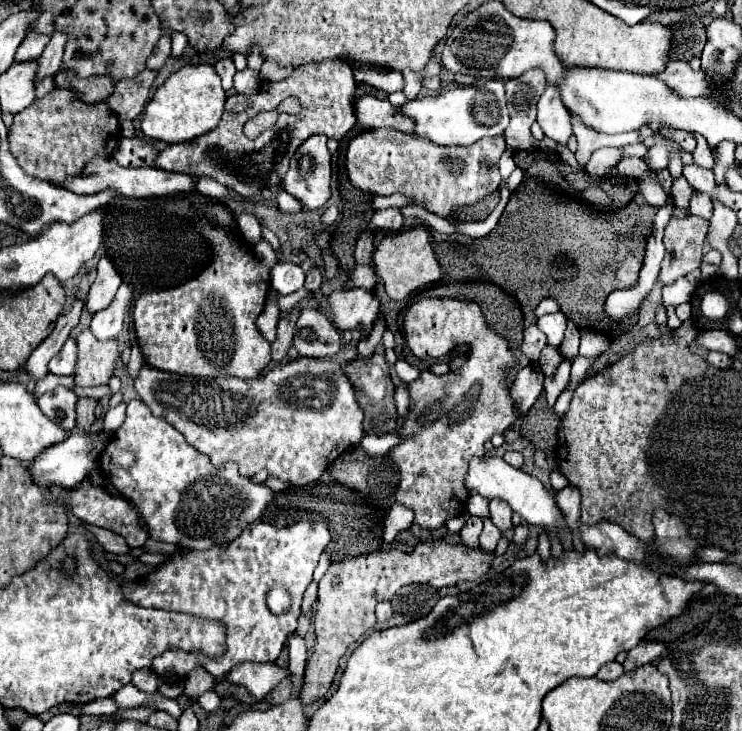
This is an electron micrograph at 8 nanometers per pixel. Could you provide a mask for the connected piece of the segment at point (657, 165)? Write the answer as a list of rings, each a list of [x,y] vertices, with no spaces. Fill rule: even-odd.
[[[655,132],[654,137],[656,144],[648,149],[648,158],[645,162],[650,170],[657,172],[667,168],[667,157],[670,157],[669,145],[672,140],[667,139],[659,132]]]

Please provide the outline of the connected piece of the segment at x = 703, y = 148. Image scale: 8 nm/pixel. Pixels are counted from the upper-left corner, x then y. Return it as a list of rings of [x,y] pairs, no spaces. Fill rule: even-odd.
[[[694,134],[694,137],[697,143],[696,149],[692,153],[694,164],[712,170],[714,168],[714,160],[712,160],[712,154],[710,154],[710,148],[706,144],[706,139],[700,134]]]

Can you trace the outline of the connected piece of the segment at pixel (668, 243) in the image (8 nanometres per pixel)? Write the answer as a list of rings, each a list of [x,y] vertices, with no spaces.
[[[680,216],[668,222],[664,232],[666,256],[660,270],[662,284],[674,282],[676,278],[700,268],[706,232],[708,220],[700,216]]]

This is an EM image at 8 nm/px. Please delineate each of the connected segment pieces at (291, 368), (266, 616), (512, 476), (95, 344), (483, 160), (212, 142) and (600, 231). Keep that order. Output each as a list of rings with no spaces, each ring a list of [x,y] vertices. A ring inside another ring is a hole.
[[[300,356],[248,382],[238,378],[182,376],[142,364],[134,380],[134,388],[154,412],[154,416],[168,420],[176,430],[186,436],[186,440],[194,448],[210,456],[212,464],[234,460],[238,462],[238,468],[244,476],[256,474],[258,470],[266,468],[272,476],[278,476],[280,480],[286,480],[294,486],[306,486],[310,482],[316,482],[328,468],[328,464],[338,458],[338,454],[342,454],[348,446],[356,446],[364,436],[364,412],[356,402],[354,386],[346,378],[342,366],[332,360]]]
[[[258,522],[258,524],[252,524],[250,530],[242,532],[242,536],[238,536],[228,548],[214,546],[204,552],[186,550],[186,554],[172,556],[162,566],[158,566],[156,572],[148,574],[148,578],[144,582],[124,584],[124,596],[138,606],[184,612],[184,614],[204,618],[204,620],[218,620],[228,628],[228,648],[222,654],[222,658],[208,658],[200,652],[184,652],[184,650],[164,652],[158,658],[154,658],[152,670],[158,676],[168,676],[172,672],[174,678],[182,680],[188,676],[190,670],[194,670],[198,664],[202,664],[214,678],[220,678],[220,676],[228,674],[234,664],[240,664],[240,662],[274,662],[278,658],[278,654],[282,652],[288,636],[296,630],[304,590],[310,584],[312,572],[318,564],[320,554],[326,550],[328,542],[330,542],[330,530],[324,522],[298,522],[288,528],[274,528],[266,522]],[[274,582],[284,584],[292,594],[292,606],[290,606],[288,614],[276,616],[266,608],[266,594]]]
[[[482,456],[482,458],[472,458],[468,464],[468,472],[466,472],[466,488],[472,494],[480,494],[488,500],[492,498],[502,498],[504,502],[508,502],[512,506],[514,512],[518,512],[528,524],[538,526],[538,528],[554,528],[560,532],[562,526],[566,526],[564,516],[560,512],[560,508],[556,506],[556,492],[546,488],[538,478],[506,464],[502,458],[498,456]]]
[[[82,330],[76,338],[78,360],[74,368],[76,386],[102,386],[108,384],[112,372],[118,368],[118,342],[116,340],[96,340],[90,330]]]
[[[376,128],[362,132],[350,142],[346,168],[356,188],[366,188],[364,192],[374,196],[392,196],[400,192],[416,198],[416,202],[432,214],[446,218],[454,206],[474,204],[498,190],[498,160],[504,148],[504,136],[482,138],[472,146],[438,146],[394,128]]]
[[[330,58],[330,60],[322,60],[322,62],[310,62],[310,64],[302,64],[298,66],[288,78],[278,80],[278,82],[260,82],[260,88],[246,96],[246,94],[230,94],[226,98],[224,104],[224,114],[220,124],[212,130],[206,132],[194,140],[182,142],[182,144],[172,144],[166,146],[156,160],[156,166],[168,172],[182,172],[182,174],[190,174],[190,176],[210,176],[214,180],[218,180],[220,184],[224,184],[226,188],[238,192],[244,198],[258,198],[262,188],[276,188],[282,182],[282,176],[286,174],[286,168],[290,164],[290,158],[294,154],[294,150],[312,134],[326,134],[328,138],[336,138],[342,140],[350,128],[354,126],[356,118],[354,118],[354,90],[356,90],[356,82],[352,78],[352,68],[350,64],[338,60],[338,58]],[[286,98],[298,98],[300,102],[300,112],[298,114],[278,114],[278,120],[264,130],[260,136],[256,138],[248,138],[244,134],[244,124],[256,116],[258,112],[264,110],[276,110],[278,104]]]
[[[528,172],[526,176],[528,178],[524,178],[510,196],[496,228],[488,236],[472,242],[462,242],[456,236],[444,234],[434,238],[434,256],[446,280],[488,280],[498,284],[508,294],[516,296],[522,306],[526,326],[534,324],[538,302],[552,296],[578,328],[610,332],[612,322],[604,312],[604,302],[610,292],[638,284],[638,274],[646,254],[646,238],[658,210],[644,202],[644,196],[638,192],[638,184],[632,178],[600,178],[596,186],[588,188],[588,202],[582,202],[554,186],[548,186],[554,182],[546,182]],[[594,222],[600,222],[592,226],[596,230],[588,230]],[[546,250],[552,250],[552,254]],[[560,254],[566,254],[576,264],[576,276],[572,280],[574,286],[568,286],[572,290],[564,288],[556,296],[556,280],[550,276],[554,268],[552,264],[556,258],[559,268],[569,264],[565,257],[563,260],[560,258]]]

